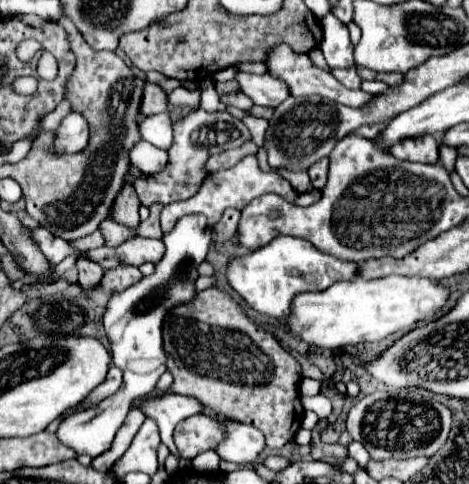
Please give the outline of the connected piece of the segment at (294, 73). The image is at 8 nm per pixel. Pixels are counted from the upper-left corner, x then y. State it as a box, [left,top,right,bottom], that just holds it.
[264,44,370,106]

